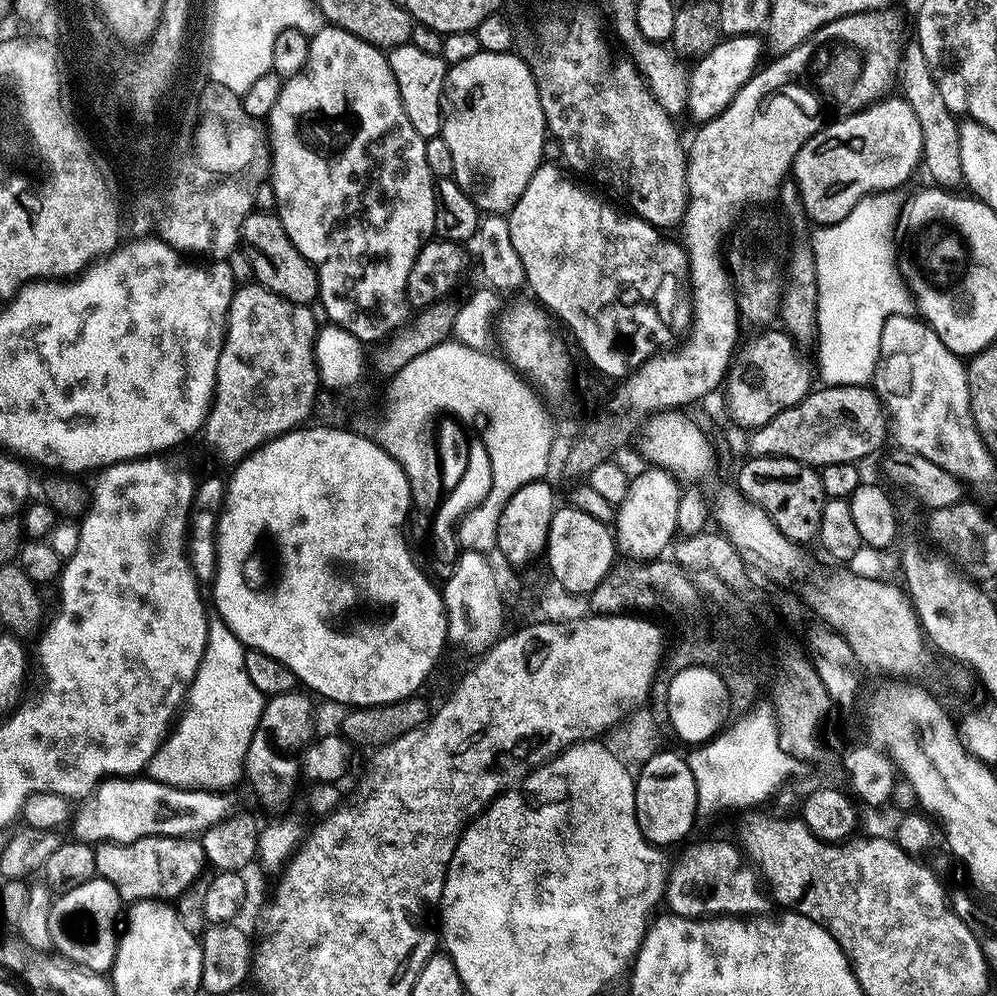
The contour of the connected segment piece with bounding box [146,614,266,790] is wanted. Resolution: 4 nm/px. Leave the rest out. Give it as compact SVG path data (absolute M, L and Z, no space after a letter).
M209 615L208 641L198 674L188 688L186 703L174 727L148 764L146 772L151 779L175 788L209 790L232 790L228 788L245 779L246 750L254 730L260 726L266 699L246 675L245 651L224 619Z

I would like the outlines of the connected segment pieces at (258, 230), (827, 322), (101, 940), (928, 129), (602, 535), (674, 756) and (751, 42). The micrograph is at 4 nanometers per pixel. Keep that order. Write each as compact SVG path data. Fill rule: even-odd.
M252 211L242 222L240 244L253 268L255 283L295 304L311 305L319 297L320 287L315 266L300 253L294 242L290 242L290 234L286 234L275 211Z
M895 191L891 192L873 192L872 195L862 198L858 202L858 206L854 206L854 210L850 210L850 214L846 214L846 218L842 218L833 224L825 224L815 229L816 233L810 237L812 253L816 259L816 331L815 335L820 336L820 341L816 344L816 360L818 365L818 380L824 386L864 386L871 381L876 362L880 359L880 346L884 343L882 338L882 330L884 323L892 316L906 316L913 311L914 301L912 293L908 291L907 285L904 283L903 277L898 271L898 261L896 259L896 221L900 218L900 210L902 200Z
M96 876L90 882L82 882L82 886L74 890L66 890L55 897L56 901L50 904L48 908L48 925L50 926L50 938L52 939L52 948L61 956L68 960L73 960L75 964L81 964L89 972L98 972L101 974L111 973L112 963L116 957L116 945L118 943L118 924L116 928L116 919L121 919L122 901L118 890L110 886L102 877Z
M912 38L909 39L910 42L908 44L905 43L903 47L900 49L900 67L898 69L898 88L902 93L905 100L910 102L910 106L914 110L916 114L918 114L918 122L919 125L922 126L922 140L924 142L924 159L922 161L923 171L928 171L928 176L933 185L943 186L949 190L955 189L957 187L956 183L959 185L961 181L963 181L964 175L962 174L962 142L960 141L960 124L958 123L957 117L953 116L952 111L950 110L950 106L946 106L946 102L942 99L941 92L938 91L938 82L934 82L934 74L930 70L930 62L926 62L926 54L922 54L922 46L920 45L920 41Z
M560 506L550 522L547 556L553 581L560 583L568 592L587 594L594 590L594 586L598 586L598 582L602 582L602 578L606 578L617 559L618 549L613 529L609 525L573 506Z
M653 751L639 765L634 776L638 826L645 838L657 846L664 846L667 840L672 844L678 843L691 830L692 823L698 817L694 774L690 774L687 759L676 752L662 751Z
M759 35L729 36L721 39L714 50L710 50L705 56L699 57L691 65L688 78L688 102L687 109L703 122L712 120L722 110L730 106L730 102L750 82L750 78L761 67L760 55L764 52L764 44ZM696 64L696 65L695 65Z

